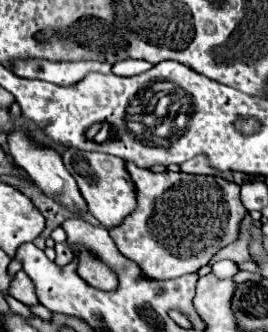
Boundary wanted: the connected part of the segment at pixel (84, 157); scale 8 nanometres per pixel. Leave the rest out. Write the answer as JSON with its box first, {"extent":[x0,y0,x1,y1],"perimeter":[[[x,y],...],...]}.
{"extent":[63,150,137,228],"perimeter":[[[65,150],[63,152],[63,164],[69,168],[71,176],[77,180],[79,190],[89,206],[89,212],[105,226],[115,228],[119,226],[125,216],[133,214],[137,208],[137,188],[127,172],[127,162],[113,154],[101,154],[101,152],[77,152],[77,150]]]}

